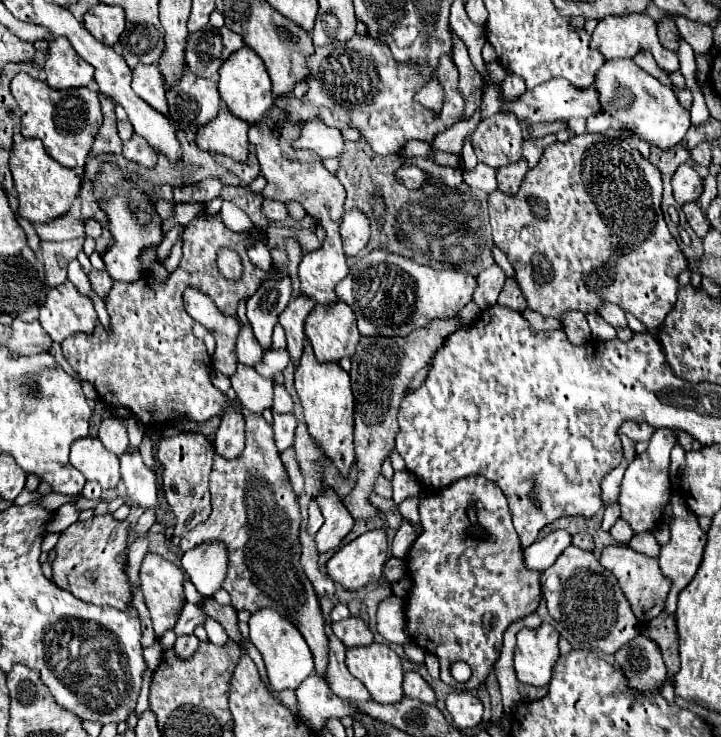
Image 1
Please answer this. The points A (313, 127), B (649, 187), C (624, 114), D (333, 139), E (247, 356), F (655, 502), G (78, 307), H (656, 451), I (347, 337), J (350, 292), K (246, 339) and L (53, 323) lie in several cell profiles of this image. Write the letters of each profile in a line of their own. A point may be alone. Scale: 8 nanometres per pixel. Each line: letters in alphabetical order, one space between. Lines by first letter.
A D
B
C
E K
F H
G L
I
J

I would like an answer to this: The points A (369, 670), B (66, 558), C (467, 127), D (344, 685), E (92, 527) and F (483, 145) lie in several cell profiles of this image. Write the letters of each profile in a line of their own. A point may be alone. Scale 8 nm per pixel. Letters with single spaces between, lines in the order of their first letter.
A
B E
C
D
F

